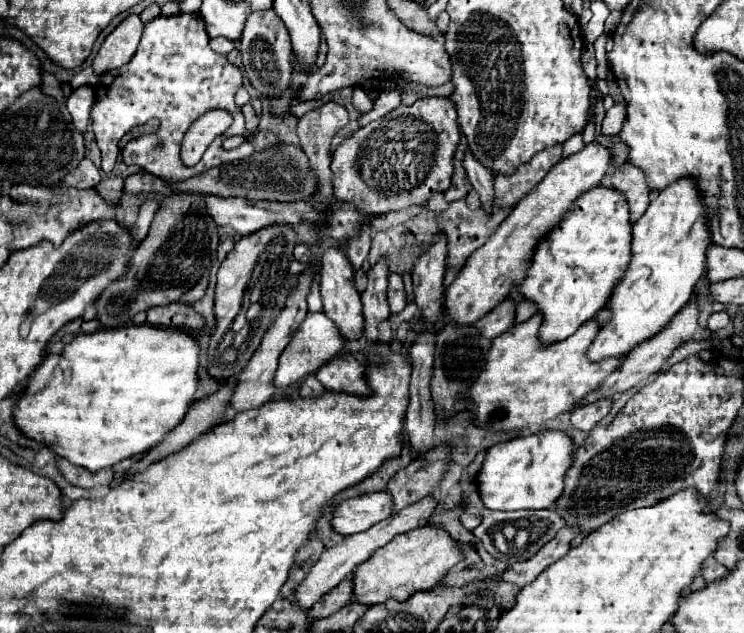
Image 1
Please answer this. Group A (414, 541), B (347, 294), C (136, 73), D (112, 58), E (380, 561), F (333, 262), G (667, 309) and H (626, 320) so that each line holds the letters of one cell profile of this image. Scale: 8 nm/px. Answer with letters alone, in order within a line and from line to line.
A E
B F
C
D
G H

